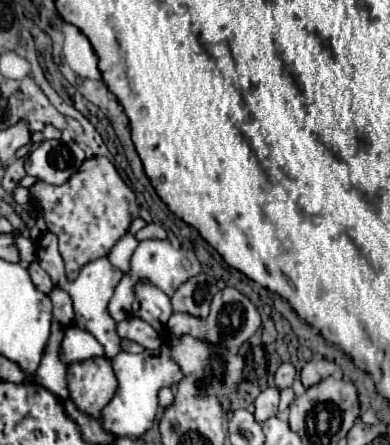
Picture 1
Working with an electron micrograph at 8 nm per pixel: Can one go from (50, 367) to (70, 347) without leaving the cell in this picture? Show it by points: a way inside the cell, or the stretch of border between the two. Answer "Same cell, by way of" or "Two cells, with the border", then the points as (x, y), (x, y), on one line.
Two cells, with the border (64, 327), (63, 341), (60, 345), (60, 359), (61, 362), (63, 362), (63, 364), (65, 364), (65, 366), (68, 367)

